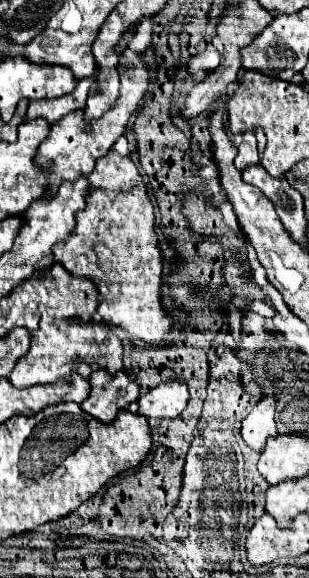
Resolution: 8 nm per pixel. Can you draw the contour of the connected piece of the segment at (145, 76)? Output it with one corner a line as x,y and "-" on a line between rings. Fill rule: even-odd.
126,47
124,53
120,55
118,75
120,75
120,97
108,113
104,113
100,119
84,121
82,109
76,109
76,113
68,113
68,117
62,117
60,121
56,121
56,125
52,125
46,141
42,141
42,145
38,147
36,161
48,169
48,187
52,191
62,181
74,181
74,179
78,179
82,175
90,175
94,171
96,161
110,151
110,147
116,143
116,139
120,135
124,135
130,115
138,109
138,103
142,101
142,97
148,91
148,85
152,83
150,67
142,59
142,55
132,51
130,47

